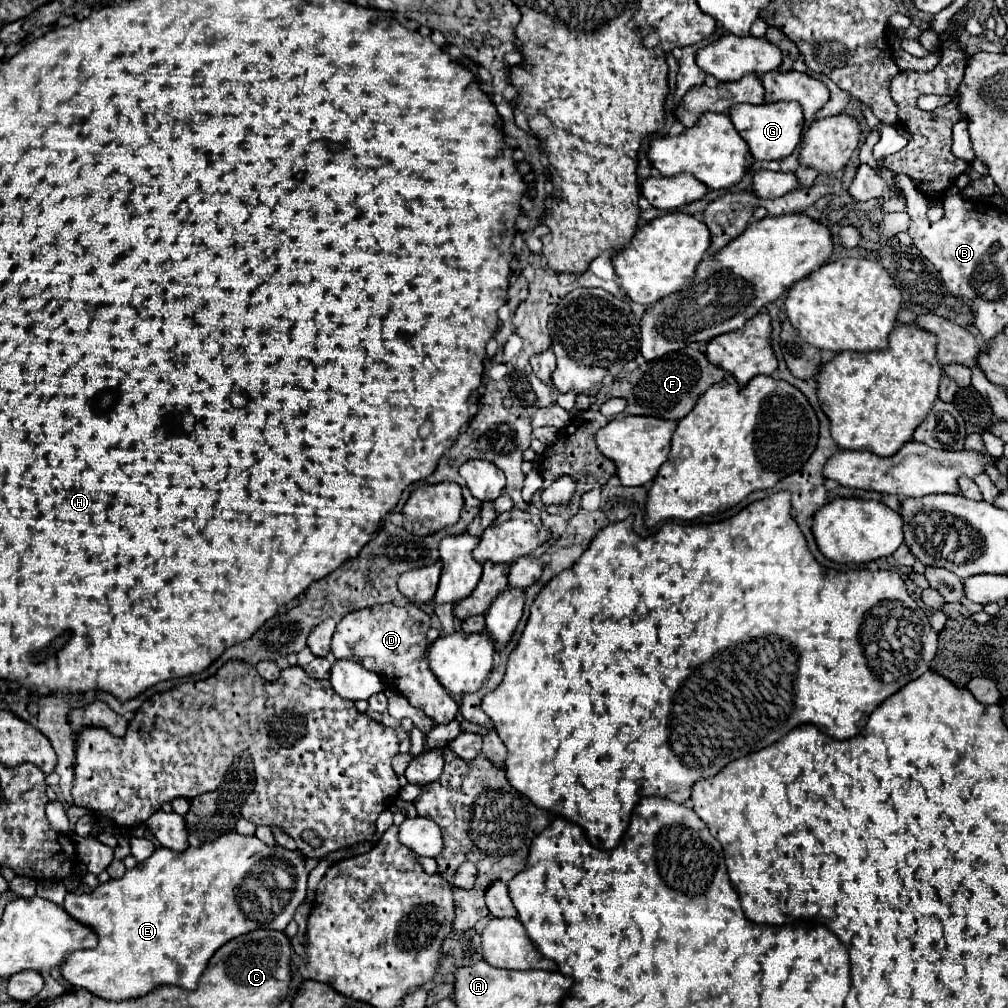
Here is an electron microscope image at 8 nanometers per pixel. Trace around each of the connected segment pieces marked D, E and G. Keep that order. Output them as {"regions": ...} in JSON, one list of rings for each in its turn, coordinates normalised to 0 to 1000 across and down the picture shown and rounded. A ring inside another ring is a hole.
{"regions":[[[[383,597],[361,605],[351,605],[335,617],[329,633],[329,649],[333,653],[351,653],[363,659],[363,663],[375,667],[377,671],[391,673],[395,685],[401,687],[401,690],[407,694],[411,702],[427,710],[433,720],[444,718],[452,712],[454,698],[442,687],[442,683],[438,683],[438,679],[425,661],[423,655],[425,623],[427,623],[427,611],[413,599],[393,601],[389,597]]],[[[226,825],[212,835],[204,835],[198,841],[187,841],[181,847],[169,841],[157,841],[149,853],[143,853],[131,863],[125,863],[119,873],[107,873],[105,877],[99,877],[95,883],[85,887],[67,885],[62,901],[75,915],[81,915],[93,923],[97,929],[97,938],[91,942],[71,944],[60,960],[62,970],[73,980],[83,980],[89,986],[111,994],[145,988],[157,978],[192,982],[200,968],[198,964],[220,937],[258,921],[256,915],[244,911],[234,895],[234,879],[242,873],[256,851],[278,851],[278,841],[268,841],[254,829]]],[[[766,101],[766,103],[754,103],[754,105],[732,103],[724,107],[722,115],[750,159],[776,159],[784,155],[794,143],[796,127],[798,127],[798,115],[796,115],[794,103],[788,103],[788,101]]]]}

